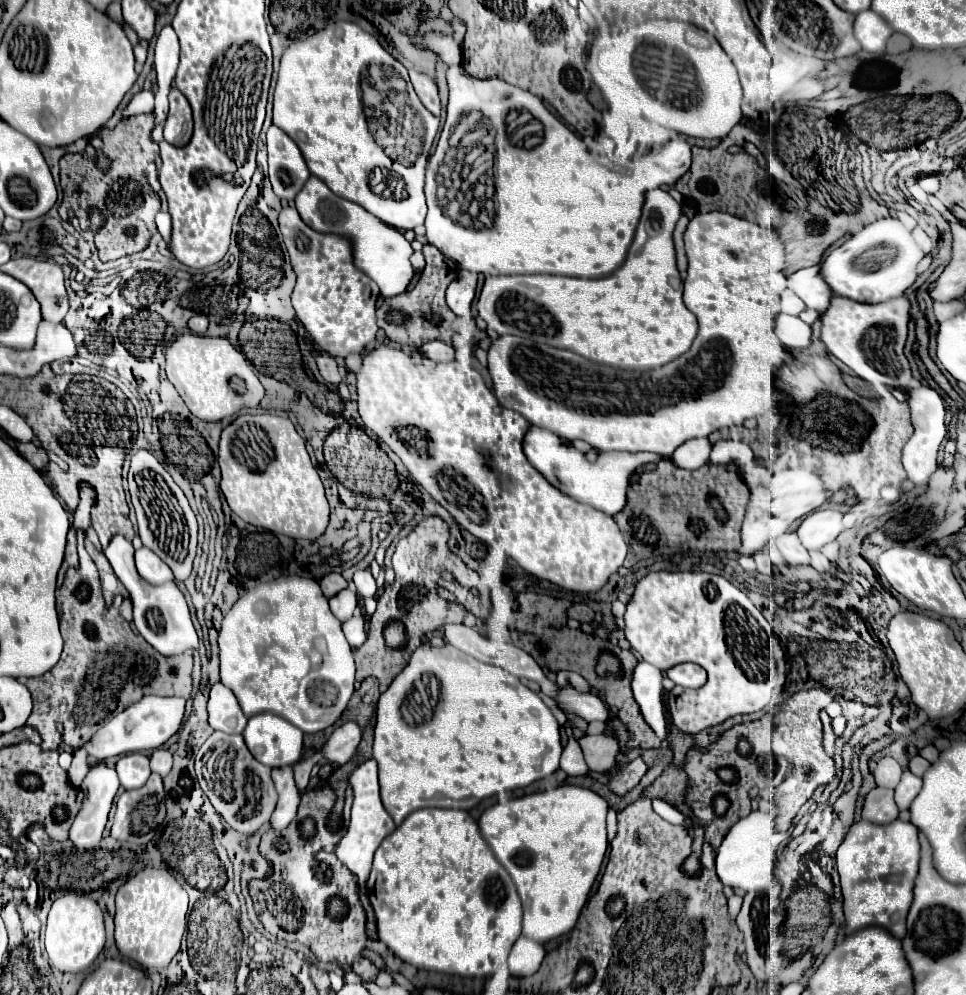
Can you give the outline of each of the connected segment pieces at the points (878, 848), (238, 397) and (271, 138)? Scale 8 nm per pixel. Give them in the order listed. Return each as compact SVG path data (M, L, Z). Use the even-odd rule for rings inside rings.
M899 818L885 826L861 820L849 828L837 850L847 934L865 926L881 926L895 938L905 938L905 920L913 902L913 884L919 872L919 850L917 828Z
M179 336L167 350L167 378L177 388L191 414L207 422L219 422L243 408L257 408L265 396L265 388L253 364L227 338Z
M277 126L267 130L269 180L281 200L293 200L311 176L299 146ZM295 152L295 154L293 154Z

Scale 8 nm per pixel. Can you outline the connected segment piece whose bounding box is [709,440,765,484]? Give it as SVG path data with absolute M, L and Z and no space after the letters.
M723 440L723 442L713 444L709 462L711 464L735 462L749 484L757 482L761 478L761 474L765 472L763 466L755 464L755 456L753 456L751 448L747 444L743 444L743 442L733 442L733 440Z

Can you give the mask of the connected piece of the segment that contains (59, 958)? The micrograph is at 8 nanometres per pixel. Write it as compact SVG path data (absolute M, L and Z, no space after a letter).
M65 890L53 902L45 928L45 946L51 964L61 972L81 972L93 964L105 946L103 912L87 894Z

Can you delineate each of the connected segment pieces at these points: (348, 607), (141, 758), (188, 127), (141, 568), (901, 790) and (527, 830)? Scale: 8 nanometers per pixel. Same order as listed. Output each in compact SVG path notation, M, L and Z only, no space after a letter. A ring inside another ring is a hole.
M347 588L347 590L343 590L341 594L337 594L337 596L333 596L333 598L329 598L329 606L331 606L331 612L341 620L341 622L345 622L345 620L349 620L351 616L353 616L353 612L355 612L355 608L357 608L357 596Z
M125 754L117 760L117 766L115 766L117 774L119 774L119 780L121 780L121 786L125 790L135 790L135 788L141 788L151 770L149 770L149 758L145 754Z
M171 86L169 90L169 104L171 108L163 132L165 140L173 146L187 146L193 134L193 118L191 118L191 106L177 86Z
M145 546L135 550L135 564L137 564L137 572L141 574L141 578L153 586L175 580L169 566L165 562L161 562L161 558L157 558L157 554L153 554Z
M905 770L899 786L895 788L895 802L897 802L899 810L907 810L911 806L911 802L915 800L915 796L919 794L919 790L921 790L921 778L917 778L909 770Z
M581 786L529 794L481 814L479 830L511 874L523 902L523 936L543 944L575 926L607 852L605 816L607 802Z

